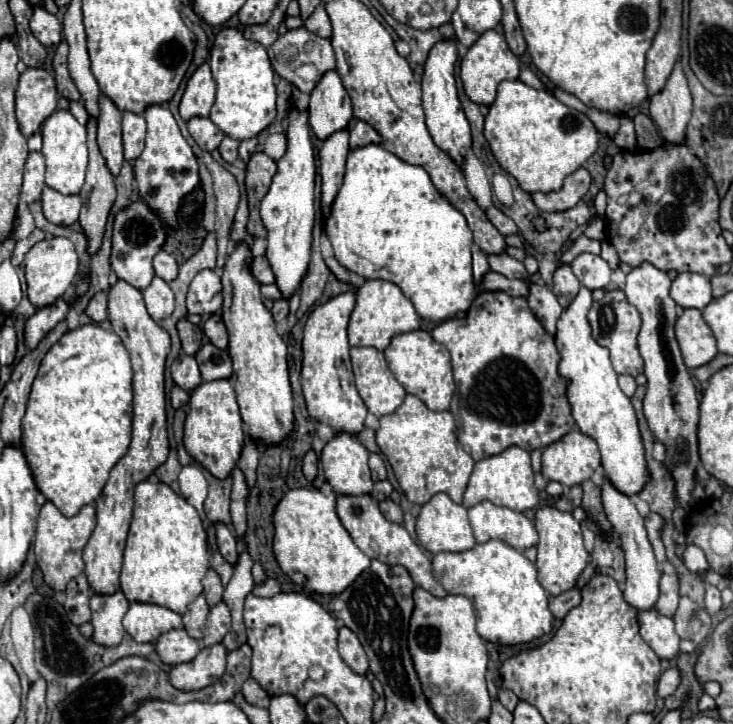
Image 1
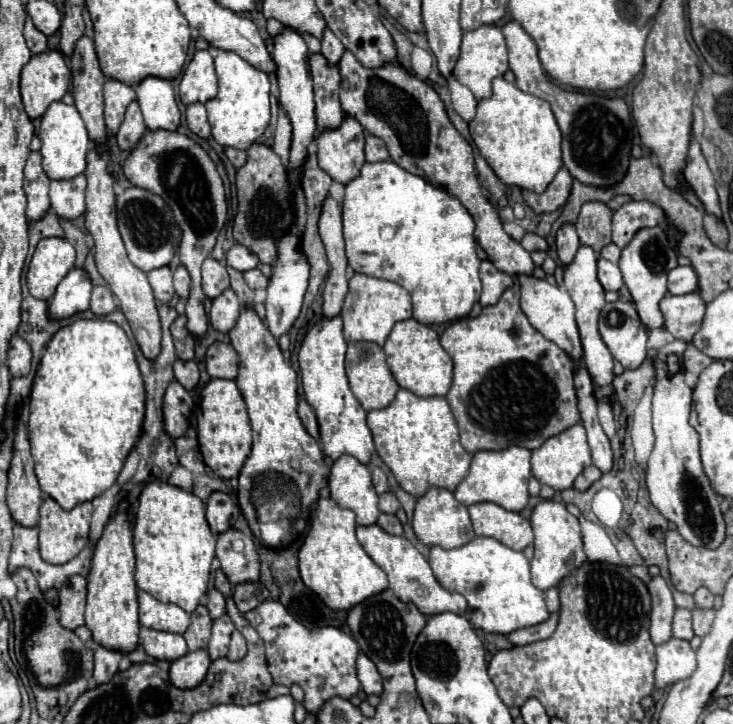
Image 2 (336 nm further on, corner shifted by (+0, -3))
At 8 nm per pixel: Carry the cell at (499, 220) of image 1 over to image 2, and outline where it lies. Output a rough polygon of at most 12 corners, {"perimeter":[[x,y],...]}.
{"perimeter":[[524,234],[520,240],[522,248],[532,250],[546,250],[548,244],[542,236]]}

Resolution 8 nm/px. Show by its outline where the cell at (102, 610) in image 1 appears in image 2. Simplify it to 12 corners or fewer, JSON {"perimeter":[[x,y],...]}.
{"perimeter":[[94,650],[94,680],[108,682],[122,660],[120,650]]}

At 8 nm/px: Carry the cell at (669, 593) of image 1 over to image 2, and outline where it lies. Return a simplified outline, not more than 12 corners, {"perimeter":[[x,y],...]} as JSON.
{"perimeter":[[676,608],[672,634],[690,640],[694,636],[690,610]]}

